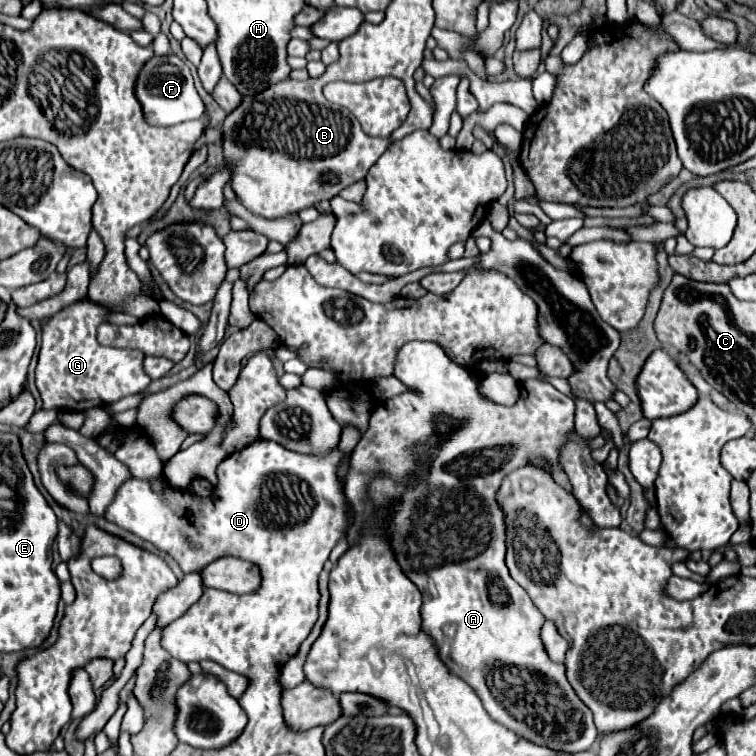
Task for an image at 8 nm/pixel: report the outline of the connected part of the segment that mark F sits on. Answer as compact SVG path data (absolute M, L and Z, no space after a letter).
M174 54L150 58L138 72L136 92L138 102L142 104L142 114L148 124L154 126L174 126L188 120L198 120L204 114L204 104L194 88L192 74L188 66Z

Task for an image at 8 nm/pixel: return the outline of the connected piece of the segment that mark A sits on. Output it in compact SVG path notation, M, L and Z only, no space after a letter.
M432 342L406 344L398 352L394 376L408 388L408 392L382 402L374 410L368 430L362 434L350 458L344 492L356 508L356 522L348 532L348 542L354 544L358 530L362 528L366 516L372 512L366 494L366 484L370 482L370 476L374 476L378 470L394 478L406 476L406 472L418 468L416 456L408 450L408 446L416 440L426 440L428 436L432 436L436 414L448 414L462 420L462 426L458 430L442 440L436 450L428 452L430 470L426 480L412 488L402 498L402 502L396 504L390 526L390 542L396 560L404 574L418 586L424 596L422 626L424 632L428 632L436 640L440 658L456 676L460 676L474 688L486 712L496 722L532 740L534 744L542 744L552 750L564 750L572 754L588 750L594 742L596 732L592 712L582 704L574 688L568 684L564 664L556 664L548 658L540 640L544 616L538 612L526 590L518 586L518 582L510 576L506 568L506 524L502 506L496 500L496 492L504 476L508 476L514 468L526 466L538 458L544 458L548 462L548 468L554 474L554 482L558 482L558 486L562 486L566 492L572 492L572 484L560 466L560 450L568 442L568 434L574 432L574 400L558 392L544 378L528 378L520 382L520 398L514 406L496 404L490 398L480 396L478 388L482 376L478 372L460 368L442 352L438 344Z

